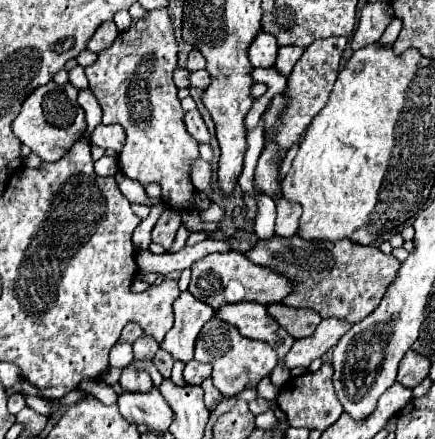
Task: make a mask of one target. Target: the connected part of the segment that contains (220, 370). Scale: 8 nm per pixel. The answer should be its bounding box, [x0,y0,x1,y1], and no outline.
[195,317,277,395]

